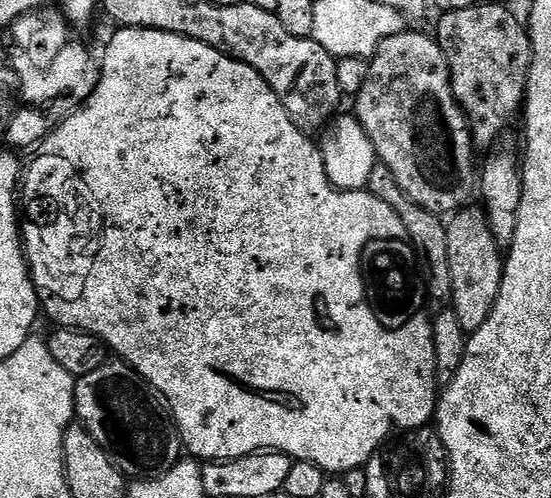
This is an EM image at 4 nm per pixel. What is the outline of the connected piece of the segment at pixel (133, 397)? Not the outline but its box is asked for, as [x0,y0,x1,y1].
[74,358,183,480]

